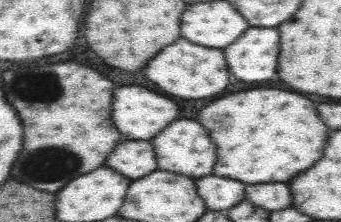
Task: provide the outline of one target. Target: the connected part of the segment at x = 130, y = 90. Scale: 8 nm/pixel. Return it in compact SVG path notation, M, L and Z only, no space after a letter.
M123 86L115 88L111 102L111 120L125 140L151 140L157 132L161 132L171 120L177 118L177 104L147 90L141 86Z

